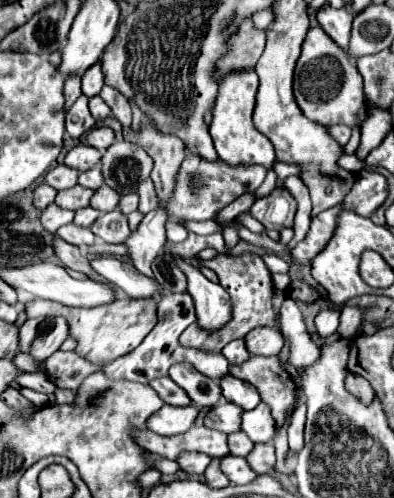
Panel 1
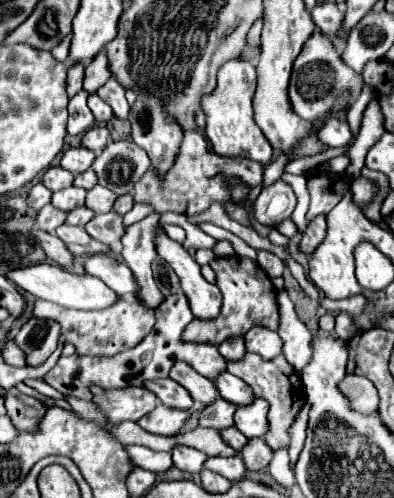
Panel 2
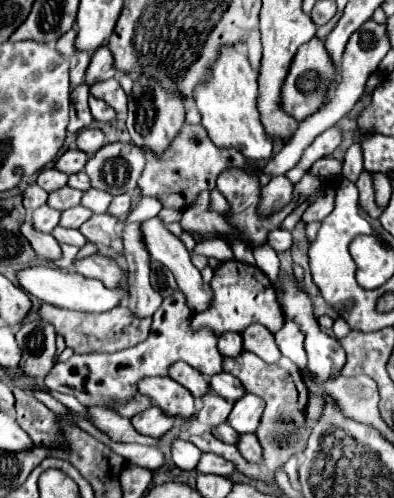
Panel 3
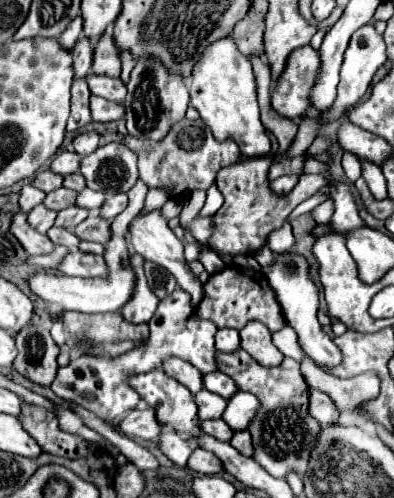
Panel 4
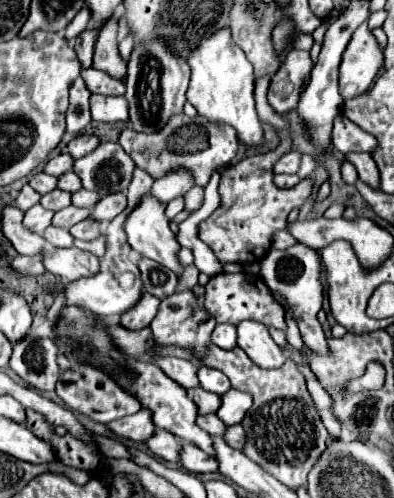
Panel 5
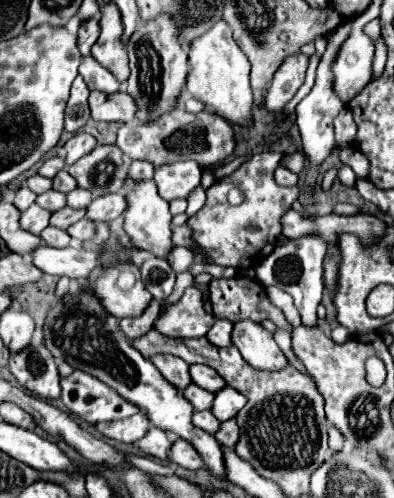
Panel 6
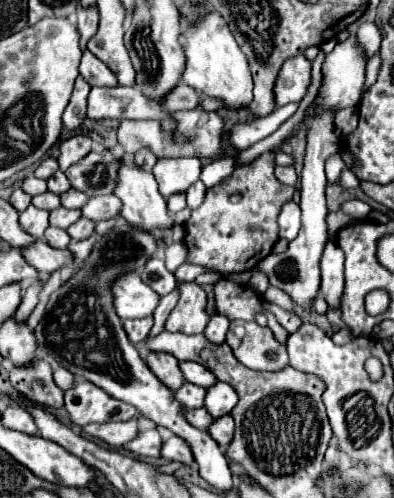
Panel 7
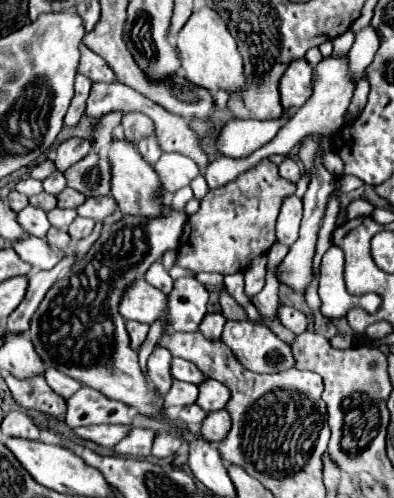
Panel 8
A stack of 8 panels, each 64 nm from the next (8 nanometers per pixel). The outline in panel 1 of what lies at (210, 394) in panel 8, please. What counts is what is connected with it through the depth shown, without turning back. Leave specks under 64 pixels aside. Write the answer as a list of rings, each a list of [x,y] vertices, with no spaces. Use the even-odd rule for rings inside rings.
[[[260,402],[254,410],[244,412],[242,432],[246,432],[252,442],[262,442],[262,444],[272,442],[276,432],[276,422],[270,414],[270,408],[264,402]]]

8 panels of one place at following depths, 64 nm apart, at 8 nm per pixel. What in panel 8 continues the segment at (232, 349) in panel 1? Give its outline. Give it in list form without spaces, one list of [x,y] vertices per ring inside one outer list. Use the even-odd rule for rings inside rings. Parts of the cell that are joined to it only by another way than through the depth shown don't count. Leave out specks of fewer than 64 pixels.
[[[206,314],[204,324],[200,324],[200,332],[202,332],[208,340],[220,340],[224,324],[226,324],[226,318],[224,318],[222,314]]]

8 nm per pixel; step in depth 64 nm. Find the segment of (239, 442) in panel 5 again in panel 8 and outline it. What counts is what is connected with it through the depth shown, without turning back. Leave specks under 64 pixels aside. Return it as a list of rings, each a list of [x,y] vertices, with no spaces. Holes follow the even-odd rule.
[[[210,412],[206,416],[206,420],[200,426],[200,434],[210,440],[210,442],[222,442],[226,438],[226,434],[230,432],[230,414],[224,412]]]

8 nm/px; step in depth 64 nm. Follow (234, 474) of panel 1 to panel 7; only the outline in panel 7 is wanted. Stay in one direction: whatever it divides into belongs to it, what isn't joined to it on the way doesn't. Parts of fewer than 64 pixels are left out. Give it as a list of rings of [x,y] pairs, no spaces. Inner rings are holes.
[[[172,436],[170,440],[164,442],[162,458],[174,460],[174,462],[180,462],[180,464],[186,464],[186,466],[194,464],[194,456],[192,456],[192,450],[190,450],[188,442],[178,438],[178,436]]]

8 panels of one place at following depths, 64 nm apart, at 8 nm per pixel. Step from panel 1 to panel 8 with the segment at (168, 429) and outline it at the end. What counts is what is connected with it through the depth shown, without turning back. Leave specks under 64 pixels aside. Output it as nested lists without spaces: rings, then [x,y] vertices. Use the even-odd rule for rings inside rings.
[[[108,424],[108,426],[82,426],[82,428],[74,428],[74,432],[84,438],[84,440],[92,440],[100,446],[112,448],[116,446],[122,438],[128,436],[132,426],[120,426],[120,424]]]

